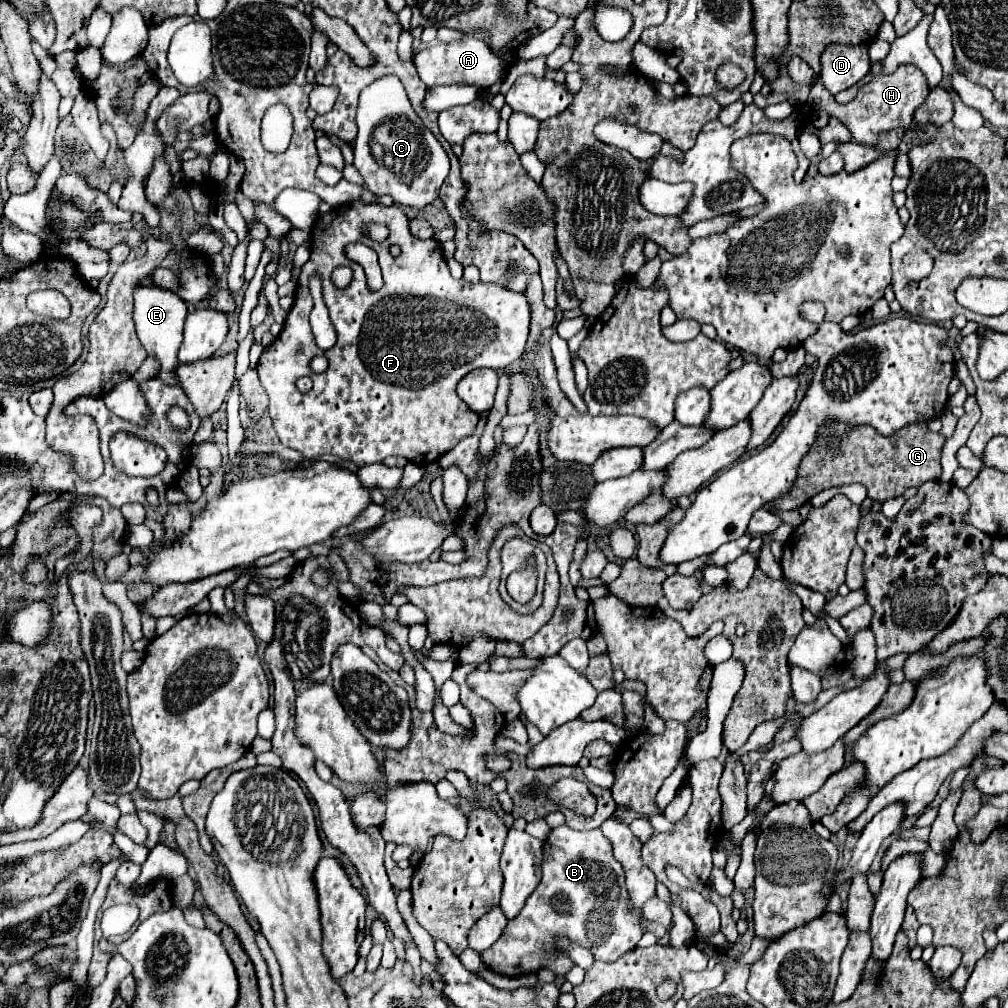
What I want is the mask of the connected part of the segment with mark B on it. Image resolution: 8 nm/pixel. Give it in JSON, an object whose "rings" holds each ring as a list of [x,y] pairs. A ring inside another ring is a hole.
{"rings":[[[559,826],[553,828],[543,844],[543,878],[535,892],[527,898],[523,910],[507,922],[501,938],[485,952],[481,952],[483,962],[493,968],[495,972],[517,978],[521,974],[537,974],[539,970],[551,970],[555,974],[555,984],[561,986],[565,982],[567,972],[575,966],[573,960],[555,948],[557,938],[569,938],[575,944],[601,944],[601,960],[617,960],[625,952],[637,946],[637,942],[643,936],[641,924],[639,924],[639,914],[629,912],[627,908],[627,888],[625,888],[625,876],[621,864],[613,858],[611,852],[611,842],[599,832],[599,830],[589,830],[589,832],[577,832],[571,830],[569,826]]]}

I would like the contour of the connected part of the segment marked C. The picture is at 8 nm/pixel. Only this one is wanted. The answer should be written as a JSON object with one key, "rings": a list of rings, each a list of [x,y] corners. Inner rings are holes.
{"rings":[[[381,76],[361,92],[357,126],[359,136],[353,142],[353,164],[373,194],[389,194],[397,204],[415,208],[423,208],[437,198],[449,172],[449,158],[411,108],[397,76]]]}

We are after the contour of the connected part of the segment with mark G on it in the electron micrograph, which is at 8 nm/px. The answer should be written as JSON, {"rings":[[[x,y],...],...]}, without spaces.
{"rings":[[[927,422],[907,424],[891,438],[879,436],[871,426],[847,428],[843,424],[827,424],[823,436],[815,440],[815,448],[807,454],[807,460],[803,460],[803,468],[799,468],[799,480],[795,480],[791,496],[775,500],[773,506],[779,510],[795,510],[825,488],[839,488],[855,482],[867,488],[867,498],[871,500],[883,502],[887,498],[903,496],[907,488],[941,478],[943,444],[945,438],[939,432],[929,430]]]}

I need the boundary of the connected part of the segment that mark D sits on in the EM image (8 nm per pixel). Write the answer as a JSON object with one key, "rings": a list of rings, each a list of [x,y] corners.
{"rings":[[[829,44],[821,54],[821,84],[831,94],[837,94],[863,80],[871,70],[867,48],[867,44]]]}

